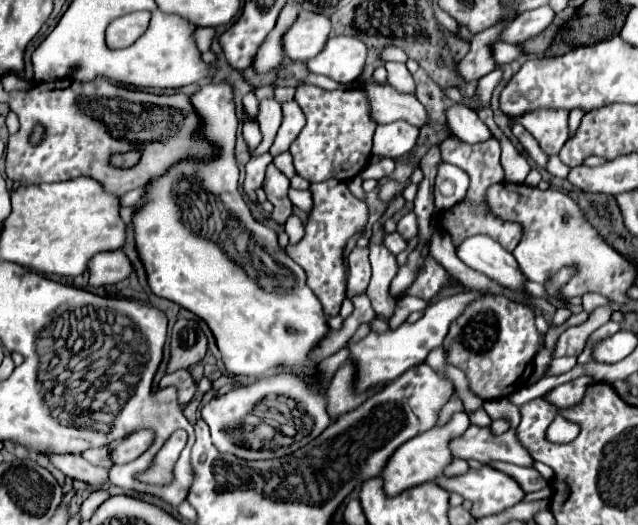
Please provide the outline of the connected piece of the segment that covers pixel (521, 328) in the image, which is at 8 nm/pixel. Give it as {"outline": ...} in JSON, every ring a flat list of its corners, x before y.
{"outline":[[482,294,474,302,470,302,464,312,450,324,450,332,444,342,444,350,448,356,448,362,456,368,460,368,466,378,470,390,480,396,482,400,498,400,508,398,510,394,518,392,522,386,528,384,532,372,534,372,534,356,540,344,540,334,534,326,534,314,530,314,528,306,522,306,506,296,500,294]]}

